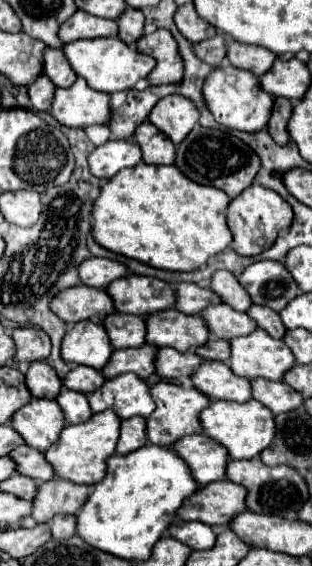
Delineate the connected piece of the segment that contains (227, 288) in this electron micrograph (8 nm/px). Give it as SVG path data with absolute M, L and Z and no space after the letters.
M216 271L210 281L210 291L214 291L222 303L234 307L236 311L246 311L252 305L248 293L230 271Z

